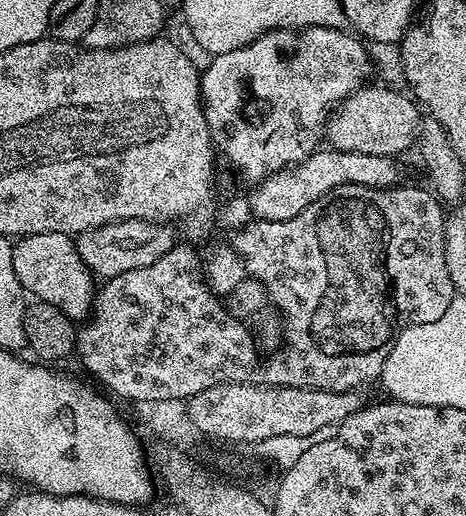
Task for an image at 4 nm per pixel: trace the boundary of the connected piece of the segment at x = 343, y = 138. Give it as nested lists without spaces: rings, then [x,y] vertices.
[[[367,84],[355,94],[349,94],[343,102],[338,103],[336,112],[331,113],[328,119],[328,142],[333,149],[394,158],[417,143],[418,127],[422,125],[423,120],[423,115],[418,114],[419,103],[409,93],[401,94],[401,89],[391,88],[385,84],[374,85]]]

